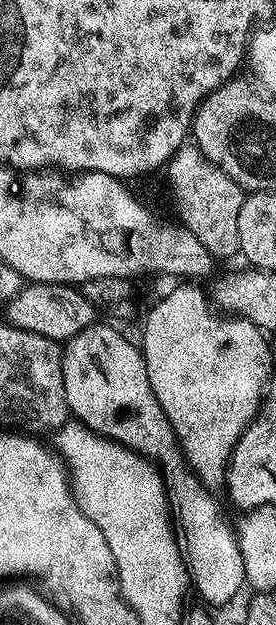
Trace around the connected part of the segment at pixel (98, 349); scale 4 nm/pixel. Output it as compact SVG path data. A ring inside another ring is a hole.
M101 323L95 324L93 327L81 331L78 336L65 344L62 353L62 372L64 373L64 393L66 394L66 400L70 406L71 416L73 416L77 422L83 423L88 430L94 431L97 435L102 435L105 439L110 439L113 443L122 444L123 447L127 447L128 450L134 451L137 455L142 455L143 458L150 460L151 463L157 466L159 473L162 475L162 479L166 483L168 494L172 500L172 519L176 524L177 530L180 532L180 546L184 552L188 579L192 584L193 590L195 587L195 589L198 590L199 597L203 599L199 600L206 605L215 603L218 607L224 606L225 603L232 602L233 599L237 597L238 590L244 587L246 583L246 566L244 565L242 554L238 548L238 537L235 528L233 526L230 528L230 523L226 520L226 515L222 512L222 507L218 504L217 497L210 492L213 490L211 490L207 484L203 483L195 472L190 470L185 457L182 455L182 446L178 443L176 433L172 429L168 417L164 417L164 409L160 409L160 401L156 401L156 393L152 393L152 385L148 385L148 369L146 368L146 362L142 356L139 344L135 342L135 340L133 343L132 340L125 339L114 327L104 327Z

